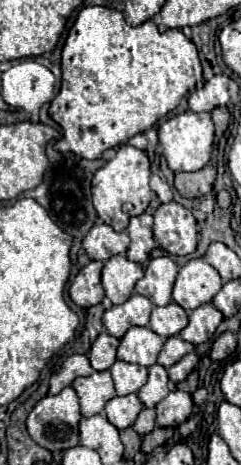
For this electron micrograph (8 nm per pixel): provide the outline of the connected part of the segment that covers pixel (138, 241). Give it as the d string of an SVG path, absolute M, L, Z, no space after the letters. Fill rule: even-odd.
M131 217L127 235L131 239L131 245L127 249L127 259L133 263L145 263L149 259L149 253L155 249L155 239L153 231L149 227L143 227L137 217Z

